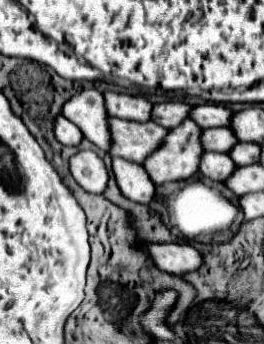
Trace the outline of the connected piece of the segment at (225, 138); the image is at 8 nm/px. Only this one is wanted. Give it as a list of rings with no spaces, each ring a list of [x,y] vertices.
[[[232,128],[204,130],[204,148],[234,148],[238,144]]]

